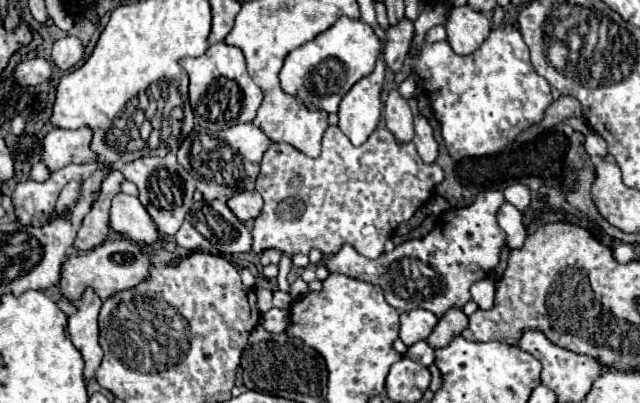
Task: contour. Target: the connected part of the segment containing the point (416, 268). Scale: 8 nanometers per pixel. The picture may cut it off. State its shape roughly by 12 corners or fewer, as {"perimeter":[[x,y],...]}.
{"perimeter":[[502,192],[448,210],[376,260],[346,244],[330,272],[442,318],[498,266]]}

